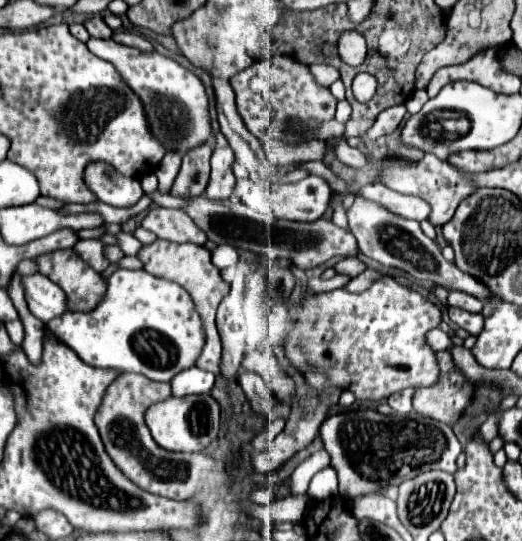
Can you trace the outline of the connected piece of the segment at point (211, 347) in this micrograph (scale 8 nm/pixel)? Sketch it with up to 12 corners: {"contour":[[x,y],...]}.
{"contour":[[143,246],[143,270],[189,292],[205,346],[197,366],[219,374],[215,314],[229,286],[205,248]]}

